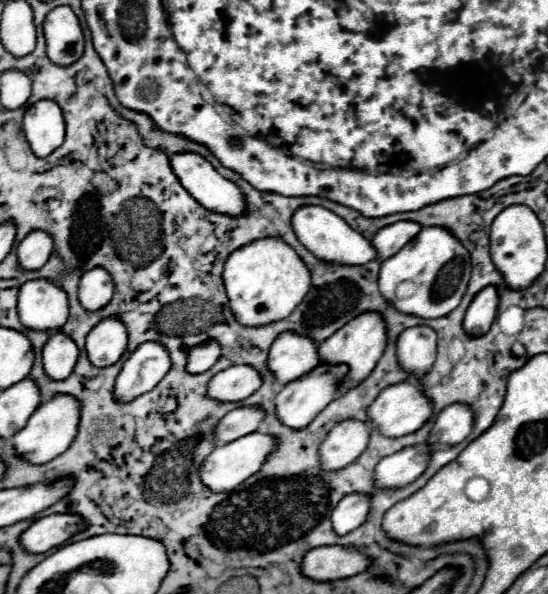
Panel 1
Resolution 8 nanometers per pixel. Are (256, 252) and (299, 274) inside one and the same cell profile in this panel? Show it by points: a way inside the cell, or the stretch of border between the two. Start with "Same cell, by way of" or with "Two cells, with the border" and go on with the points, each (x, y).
Same cell, by way of (277, 272)

